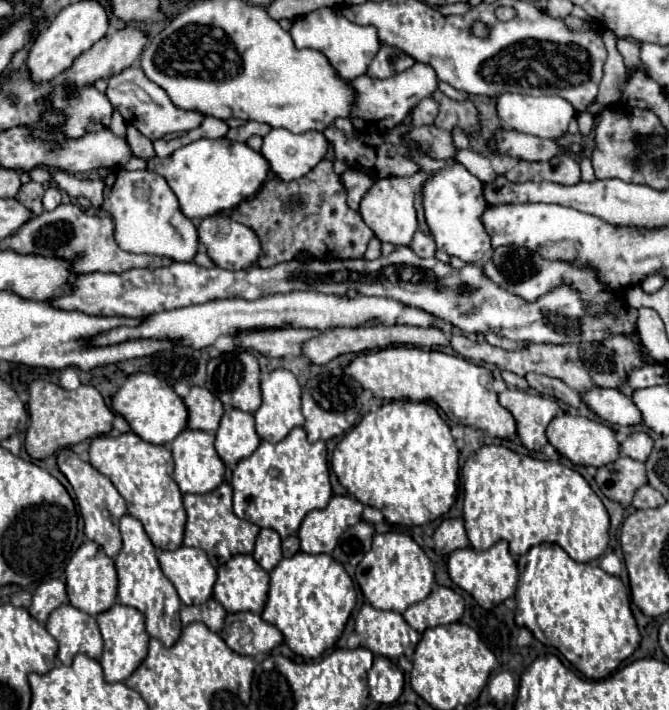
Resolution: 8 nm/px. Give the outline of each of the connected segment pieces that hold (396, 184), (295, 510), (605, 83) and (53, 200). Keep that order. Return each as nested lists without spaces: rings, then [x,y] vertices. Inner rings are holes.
[[[417,172],[417,176],[407,176],[407,178],[399,178],[399,176],[381,178],[367,192],[367,196],[361,202],[359,212],[365,220],[365,224],[375,232],[375,236],[381,242],[387,242],[393,246],[409,246],[411,244],[411,240],[419,228],[417,212],[413,206],[413,194],[417,188],[423,186],[425,180],[429,180],[429,176],[435,176],[435,172]]]
[[[293,428],[277,444],[263,440],[249,458],[243,458],[237,464],[231,486],[235,514],[259,528],[273,528],[285,540],[297,532],[307,512],[325,508],[331,498],[325,442],[319,440],[309,444],[303,428]]]
[[[603,28],[601,30],[601,38],[607,46],[607,62],[605,62],[605,74],[603,74],[603,80],[601,80],[601,86],[599,86],[599,96],[597,96],[597,102],[601,106],[611,106],[611,104],[617,104],[623,96],[623,86],[627,82],[627,68],[625,68],[625,62],[623,62],[623,56],[617,52],[617,36],[613,30],[609,28]]]
[[[51,186],[51,188],[45,192],[45,196],[43,196],[43,208],[45,208],[45,210],[53,210],[53,208],[57,208],[59,204],[61,204],[61,190],[55,188],[55,186]]]

